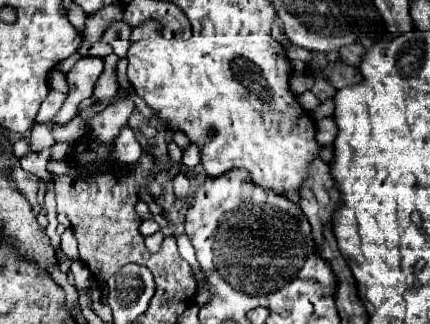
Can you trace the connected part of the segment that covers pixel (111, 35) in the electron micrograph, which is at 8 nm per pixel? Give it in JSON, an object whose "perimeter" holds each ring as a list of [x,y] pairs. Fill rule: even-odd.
{"perimeter":[[[113,20],[113,22],[105,28],[101,40],[107,42],[107,44],[111,44],[113,40],[129,40],[129,36],[131,36],[131,26],[129,26],[125,20]]]}

